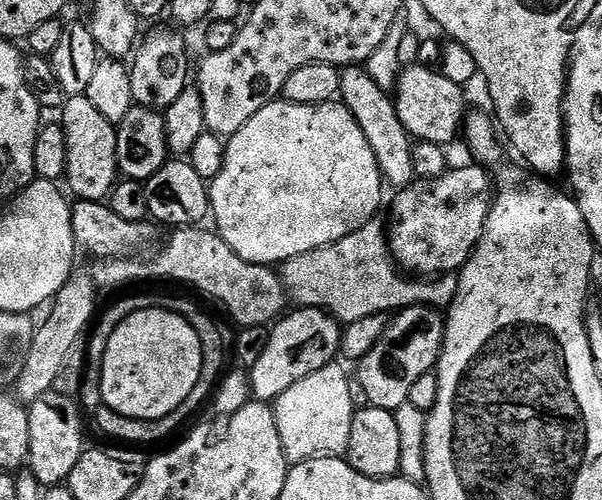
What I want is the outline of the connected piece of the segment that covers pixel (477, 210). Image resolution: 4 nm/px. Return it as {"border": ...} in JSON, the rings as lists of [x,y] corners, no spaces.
{"border":[[[469,164],[470,166],[458,166],[455,168],[447,169],[445,174],[436,176],[435,178],[420,178],[413,182],[409,182],[406,186],[401,187],[397,191],[398,194],[394,198],[394,203],[390,206],[390,226],[388,222],[388,241],[390,243],[390,252],[394,256],[395,262],[403,271],[411,272],[415,270],[415,275],[418,276],[441,276],[449,274],[451,272],[461,271],[462,265],[470,259],[470,254],[478,245],[480,236],[484,232],[484,224],[488,218],[488,212],[490,211],[490,203],[492,201],[492,174],[487,167],[479,166],[477,164]]]}

